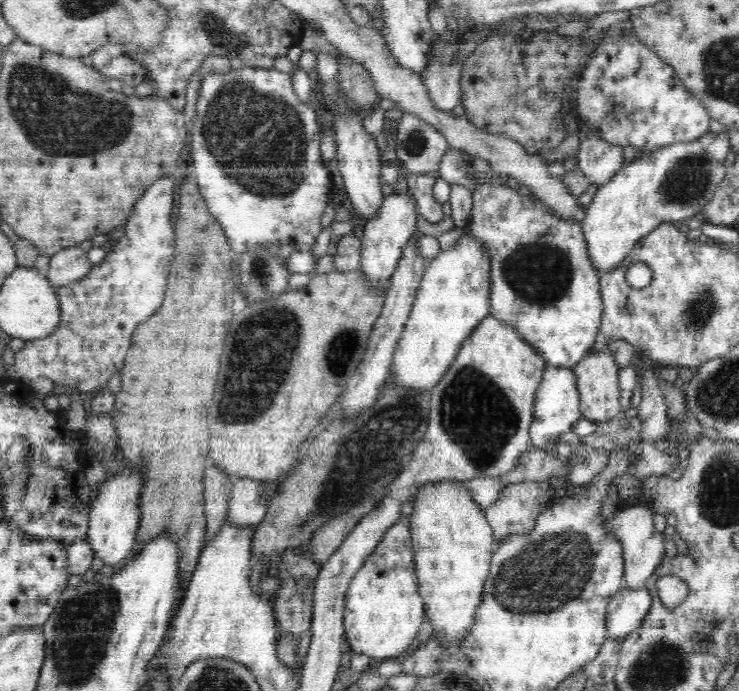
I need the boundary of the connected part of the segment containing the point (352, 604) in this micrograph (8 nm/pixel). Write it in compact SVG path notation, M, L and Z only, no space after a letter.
M402 515L350 580L344 598L344 630L354 653L384 660L401 659L416 646L416 636L425 621L425 606L419 594L414 554L410 519Z

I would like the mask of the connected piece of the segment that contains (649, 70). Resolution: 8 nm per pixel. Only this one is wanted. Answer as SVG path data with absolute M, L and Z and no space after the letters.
M632 33L622 34L622 38L608 36L596 46L594 56L578 79L576 94L573 108L579 120L598 129L604 141L622 147L637 146L642 153L674 143L694 142L710 132L711 116L706 107L682 84L674 69Z

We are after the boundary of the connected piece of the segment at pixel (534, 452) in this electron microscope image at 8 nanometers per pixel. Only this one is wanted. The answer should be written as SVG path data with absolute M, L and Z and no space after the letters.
M530 446L518 458L517 465L501 474L504 486L521 482L544 484L553 478L562 478L569 473L569 465L560 459L555 450Z

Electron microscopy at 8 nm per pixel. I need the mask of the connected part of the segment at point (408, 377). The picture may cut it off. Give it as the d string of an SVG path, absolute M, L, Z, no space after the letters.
M465 234L448 250L442 250L425 268L412 310L400 334L393 364L390 365L390 377L406 389L418 391L430 390L444 376L454 358L462 348L462 342L473 333L484 318L490 315L491 257L482 242Z

